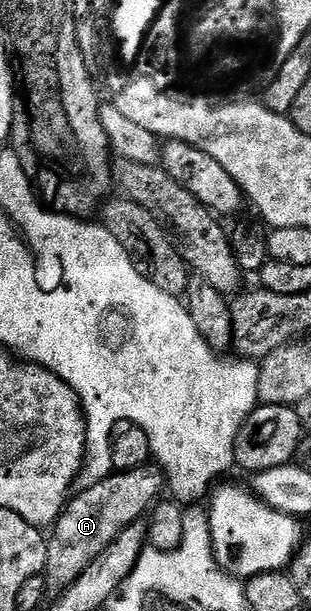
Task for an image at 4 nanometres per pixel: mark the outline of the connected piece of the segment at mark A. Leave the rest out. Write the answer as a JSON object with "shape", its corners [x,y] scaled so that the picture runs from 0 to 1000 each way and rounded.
{"shape":[[[486,758],[424,771],[357,773],[322,791],[241,805],[174,854],[174,874],[158,874],[148,887],[141,943],[151,966],[164,972],[196,974],[232,954],[244,954],[244,948],[257,948],[257,941],[270,941],[270,935],[283,935],[283,928],[296,928],[296,921],[334,908],[399,863],[460,851],[479,841],[498,822],[524,812],[521,792],[537,792],[537,787],[531,773],[505,759]]]}

